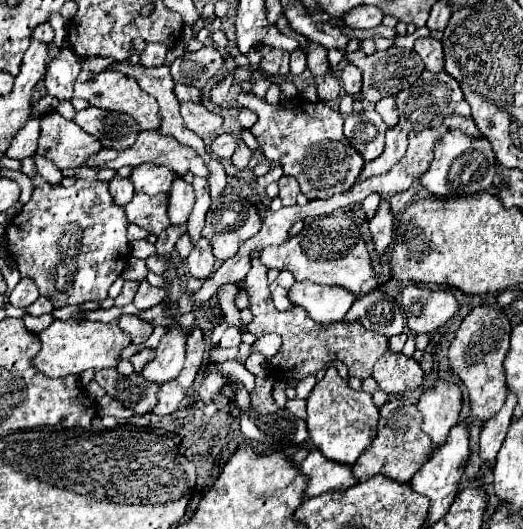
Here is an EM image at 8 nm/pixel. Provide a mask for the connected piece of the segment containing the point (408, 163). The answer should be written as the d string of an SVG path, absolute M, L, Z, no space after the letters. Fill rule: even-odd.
M440 125L440 127L432 127L432 129L422 129L422 131L410 131L408 135L408 151L404 155L404 159L392 167L390 173L386 175L378 175L378 177L372 177L372 179L366 179L364 183L356 183L348 193L340 193L340 195L334 195L330 199L314 199L308 202L308 209L310 209L310 215L308 217L318 217L330 215L332 211L336 209L342 209L346 205L354 205L354 203L362 203L362 199L366 199L370 193L378 193L382 197L392 197L394 193L398 191L406 191L410 189L410 185L422 177L422 173L426 171L426 167L430 165L430 159L434 159L434 145L436 141L448 131L446 125Z

